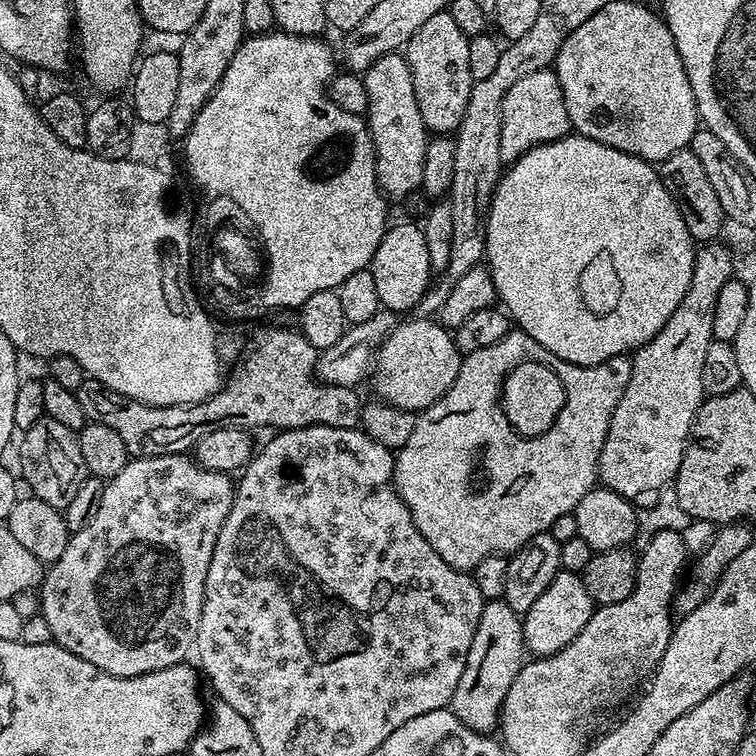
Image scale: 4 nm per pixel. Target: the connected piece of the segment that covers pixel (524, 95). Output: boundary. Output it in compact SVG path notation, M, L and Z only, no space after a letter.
M551 67L538 70L522 78L502 102L502 138L500 139L500 159L511 162L526 154L532 148L551 140L560 140L569 135L568 111L555 71Z

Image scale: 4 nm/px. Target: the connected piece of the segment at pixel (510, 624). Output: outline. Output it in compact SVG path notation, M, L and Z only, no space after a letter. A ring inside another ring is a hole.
M502 598L487 601L482 618L478 618L478 630L474 630L474 642L470 642L470 654L466 654L466 666L458 681L458 690L454 690L451 711L468 728L480 733L491 733L500 723L506 694L510 694L510 686L516 675L524 669L525 663L524 621L521 613L510 610Z

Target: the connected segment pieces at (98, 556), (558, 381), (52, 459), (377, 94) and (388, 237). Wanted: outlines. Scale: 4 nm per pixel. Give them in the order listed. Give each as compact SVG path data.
M171 452L165 456L138 456L129 459L128 464L122 466L122 471L114 474L114 478L105 483L102 502L98 506L98 511L94 513L94 518L90 518L90 522L86 522L82 530L69 535L66 550L62 550L62 558L54 561L44 573L44 579L38 589L39 615L44 616L50 625L53 641L62 645L66 650L70 650L70 654L78 654L78 658L98 666L100 672L115 676L150 674L166 666L185 663L195 649L198 638L198 622L202 618L202 602L204 601L206 574L210 570L210 558L214 554L218 534L230 514L232 500L235 497L234 480L229 473L206 470L196 463L191 455Z
M519 330L508 331L506 338L494 342L494 346L486 346L483 350L467 353L460 361L458 378L454 378L454 386L450 386L450 390L446 390L446 394L442 394L438 402L434 402L417 415L416 425L410 434L410 439L406 441L406 446L402 446L395 453L392 470L396 493L410 510L426 542L430 542L430 546L438 550L442 562L461 570L474 569L478 566L478 562L482 562L482 558L514 553L526 542L530 542L534 534L549 531L554 518L573 515L578 502L586 498L591 488L597 487L600 451L610 430L610 418L626 390L626 384L630 382L631 373L632 361L628 356L615 356L605 364L583 368L558 358L558 354L550 354L546 346L538 346L538 342L530 338L530 334Z
M47 418L39 420L38 422L34 422L34 426L30 426L29 428L23 429L22 435L24 436L20 440L20 472L19 475L22 477L24 475L24 480L28 483L27 491L31 493L31 495L36 496L42 502L46 502L50 506L54 506L55 508L59 508L63 510L66 506L70 506L70 502L74 499L74 493L78 491L78 486L82 486L82 482L84 481L84 477L88 475L88 471L86 470L86 462L82 462L82 450L80 449L80 442L77 436L77 433L71 432L70 430L66 430L66 426L61 426L59 422L54 422L53 420L49 420Z
M391 52L378 58L378 62L363 73L362 79L369 95L366 123L376 151L376 177L385 197L400 200L420 188L426 146L430 139L414 98L414 78L410 78L407 55Z
M393 223L384 233L382 242L378 242L378 250L374 250L370 271L374 274L381 309L393 314L408 312L411 308L413 311L419 305L420 299L428 293L434 280L430 250L426 250L423 227L419 223Z

